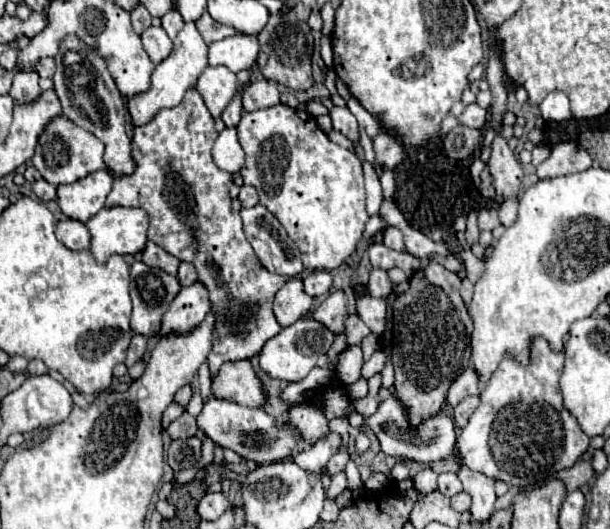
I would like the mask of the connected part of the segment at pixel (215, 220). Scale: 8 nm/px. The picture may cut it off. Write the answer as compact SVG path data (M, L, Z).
M188 89L180 105L172 109L162 109L150 123L134 127L132 149L136 171L130 177L114 179L114 187L106 199L108 207L142 207L150 219L148 239L160 245L170 255L174 255L176 259L186 263L192 261L192 265L196 267L198 281L208 289L210 311L216 317L212 351L208 355L208 367L212 377L218 375L218 369L226 361L252 359L256 353L260 353L268 339L282 331L272 313L272 301L276 291L284 285L282 275L270 273L266 271L266 267L262 267L252 245L244 237L240 215L234 213L230 207L232 199L228 193L228 183L234 183L234 175L218 169L212 159L212 145L216 137L218 133L214 129L214 117L206 109L200 93L196 89Z

